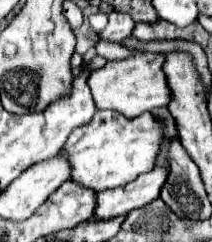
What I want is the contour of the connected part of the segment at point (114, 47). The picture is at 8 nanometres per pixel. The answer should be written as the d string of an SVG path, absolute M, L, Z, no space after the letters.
M98 42L98 44L96 44L96 52L98 52L102 58L111 61L127 58L130 54L136 54L138 50L129 50L119 43Z

